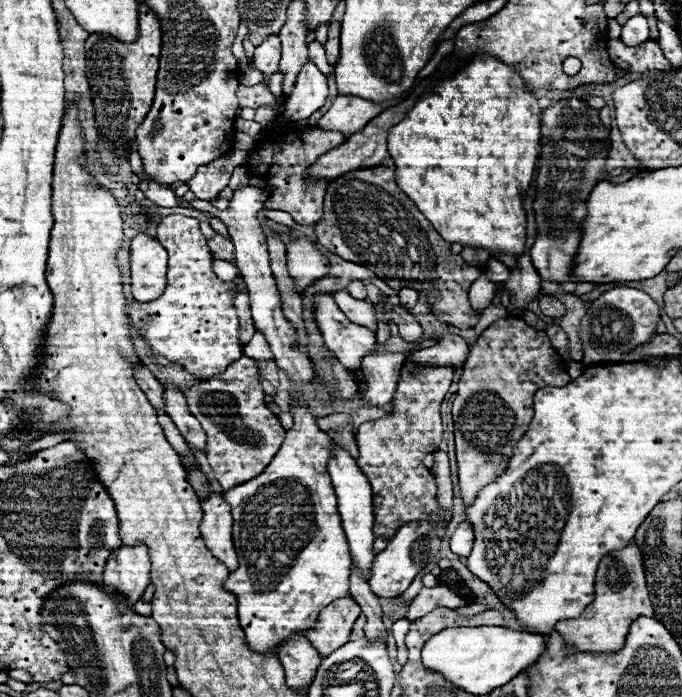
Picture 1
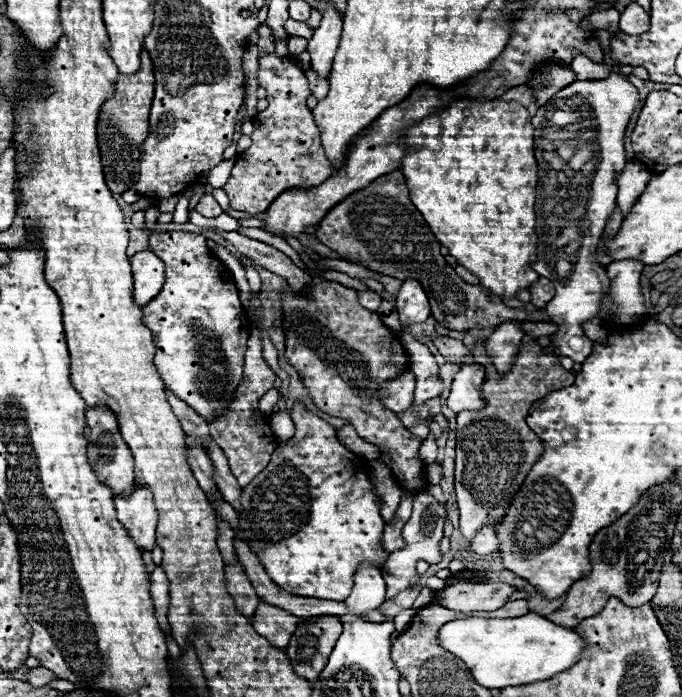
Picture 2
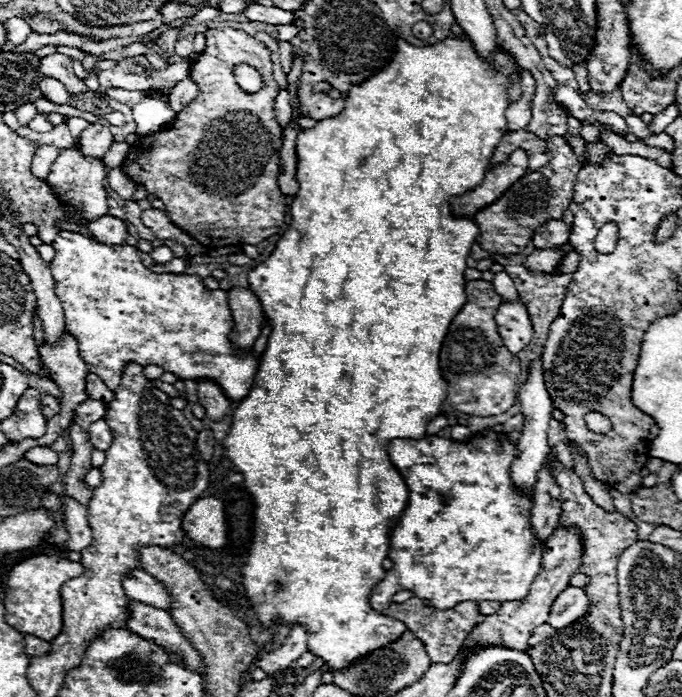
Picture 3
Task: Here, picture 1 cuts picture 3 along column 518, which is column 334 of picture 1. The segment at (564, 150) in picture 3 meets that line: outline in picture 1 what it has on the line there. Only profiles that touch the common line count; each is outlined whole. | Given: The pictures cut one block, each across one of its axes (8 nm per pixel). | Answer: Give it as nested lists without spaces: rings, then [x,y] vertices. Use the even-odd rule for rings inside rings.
[[[382,162],[374,168],[346,172],[342,176],[338,176],[336,180],[332,180],[326,188],[324,214],[316,222],[316,236],[324,248],[342,256],[344,260],[366,266],[396,292],[402,288],[424,290],[430,300],[430,310],[436,314],[436,318],[440,322],[452,324],[460,330],[476,326],[478,316],[470,308],[468,290],[470,290],[472,282],[478,280],[478,276],[482,274],[480,268],[470,266],[468,262],[462,260],[460,254],[450,252],[450,242],[442,240],[442,236],[432,228],[432,224],[412,204],[412,200],[408,200],[408,196],[404,196],[404,192],[396,186],[394,164]]]

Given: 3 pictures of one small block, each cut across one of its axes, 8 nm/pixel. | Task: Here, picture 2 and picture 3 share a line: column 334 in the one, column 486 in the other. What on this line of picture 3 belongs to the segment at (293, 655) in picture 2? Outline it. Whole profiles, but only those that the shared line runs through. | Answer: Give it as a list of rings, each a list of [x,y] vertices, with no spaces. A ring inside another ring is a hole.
[[[556,528],[552,538],[546,542],[546,548],[544,548],[542,572],[534,578],[534,584],[532,584],[530,594],[526,596],[526,600],[504,602],[502,608],[496,614],[486,616],[484,622],[480,622],[470,632],[470,636],[466,638],[466,646],[474,646],[474,644],[504,644],[504,646],[510,646],[514,650],[528,650],[526,646],[528,646],[528,638],[530,638],[532,630],[548,620],[552,602],[568,586],[570,576],[574,572],[578,572],[580,564],[582,564],[582,540],[580,540],[580,534],[576,530]]]

